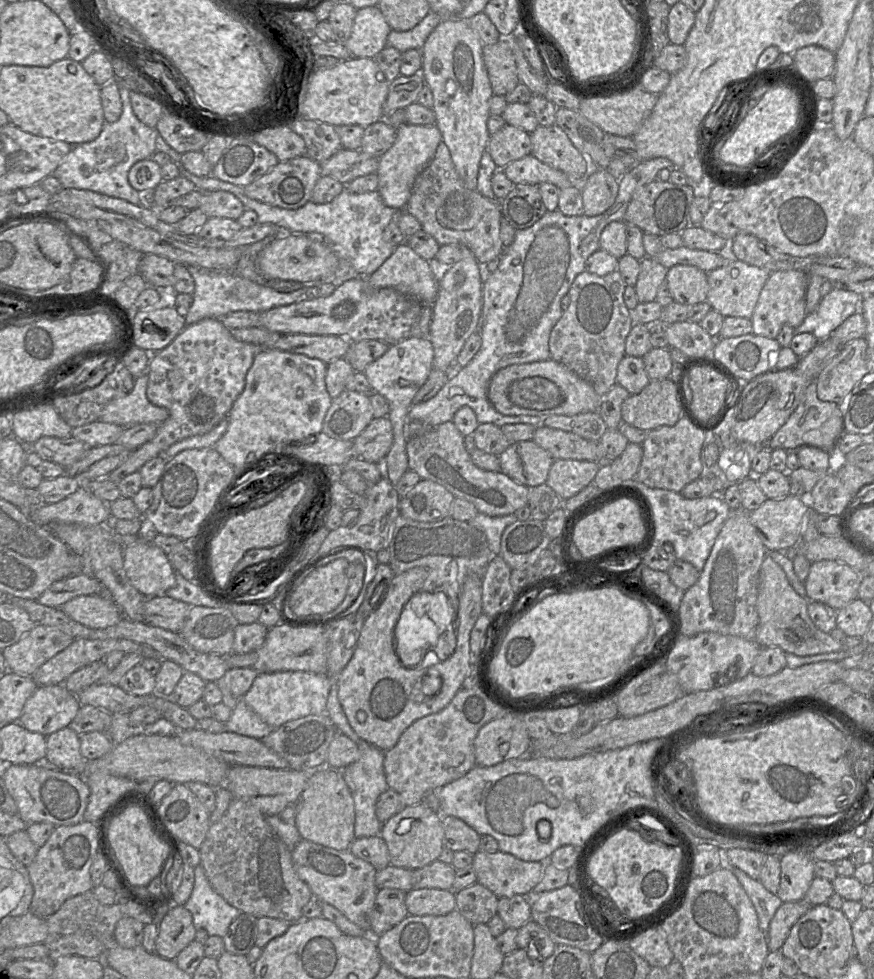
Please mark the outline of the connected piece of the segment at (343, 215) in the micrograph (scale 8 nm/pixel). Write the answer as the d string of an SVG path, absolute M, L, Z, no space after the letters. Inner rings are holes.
M159 135L156 138L156 151L165 152L177 165L180 175L190 180L197 189L203 192L223 190L234 194L246 207L256 212L259 223L273 223L282 231L292 234L306 234L317 232L325 236L329 246L339 257L346 259L358 272L360 277L369 277L374 273L394 252L397 245L392 245L383 238L383 232L397 212L384 204L378 191L365 193L352 193L346 188L331 202L316 204L311 201L298 209L284 209L265 204L248 197L244 187L220 180L213 176L197 176L188 171L181 162L182 154L173 149L164 138Z

